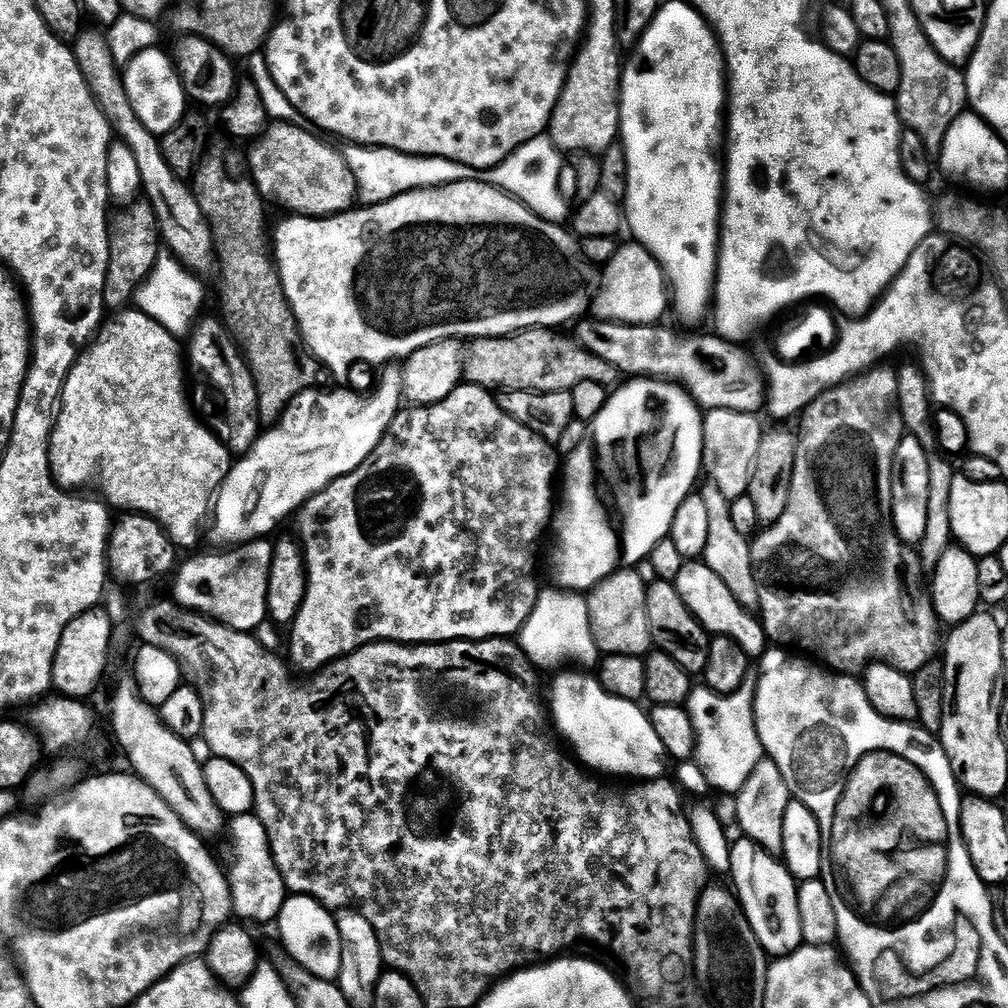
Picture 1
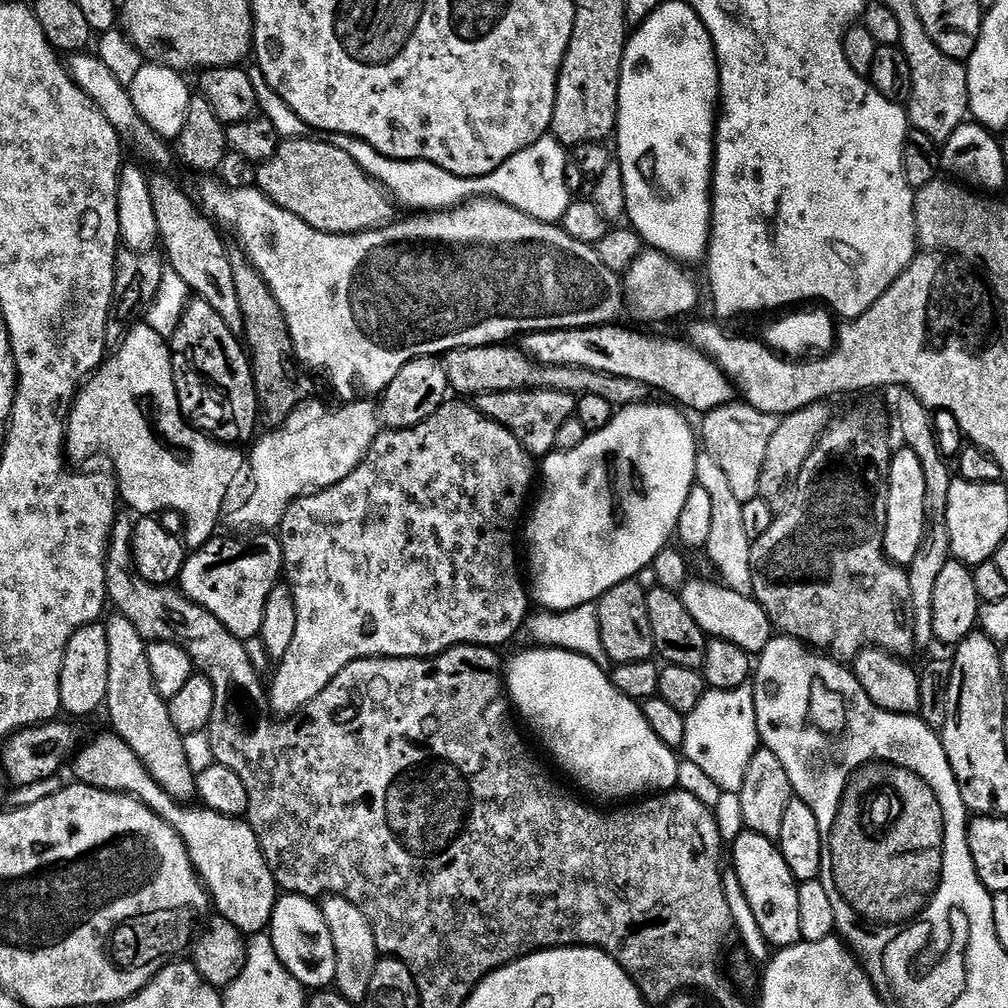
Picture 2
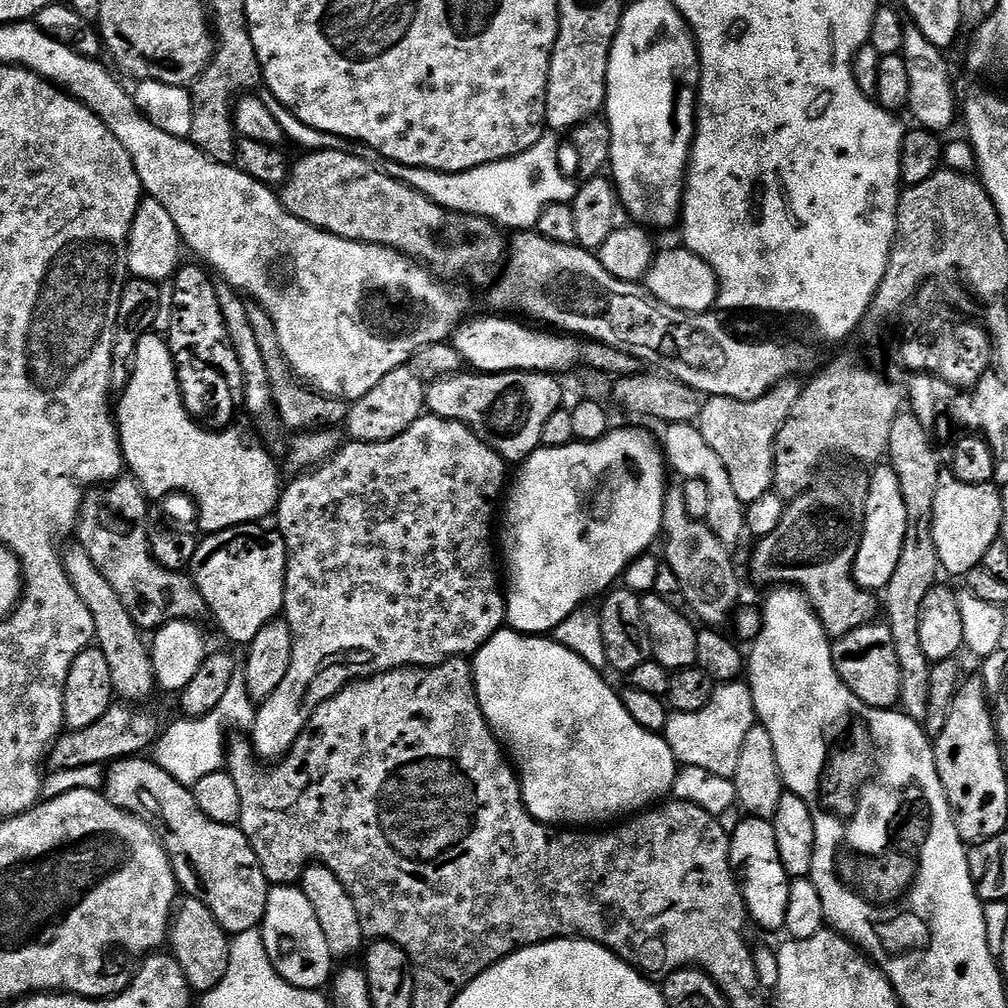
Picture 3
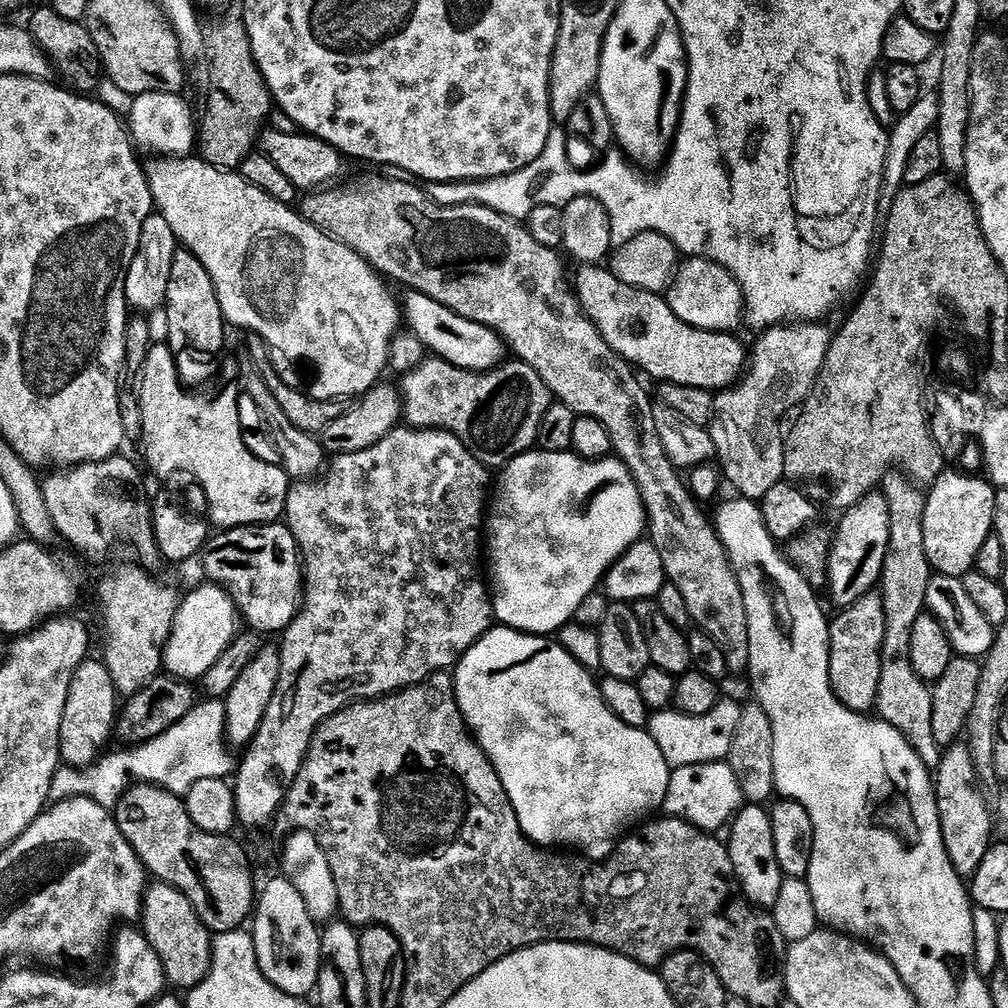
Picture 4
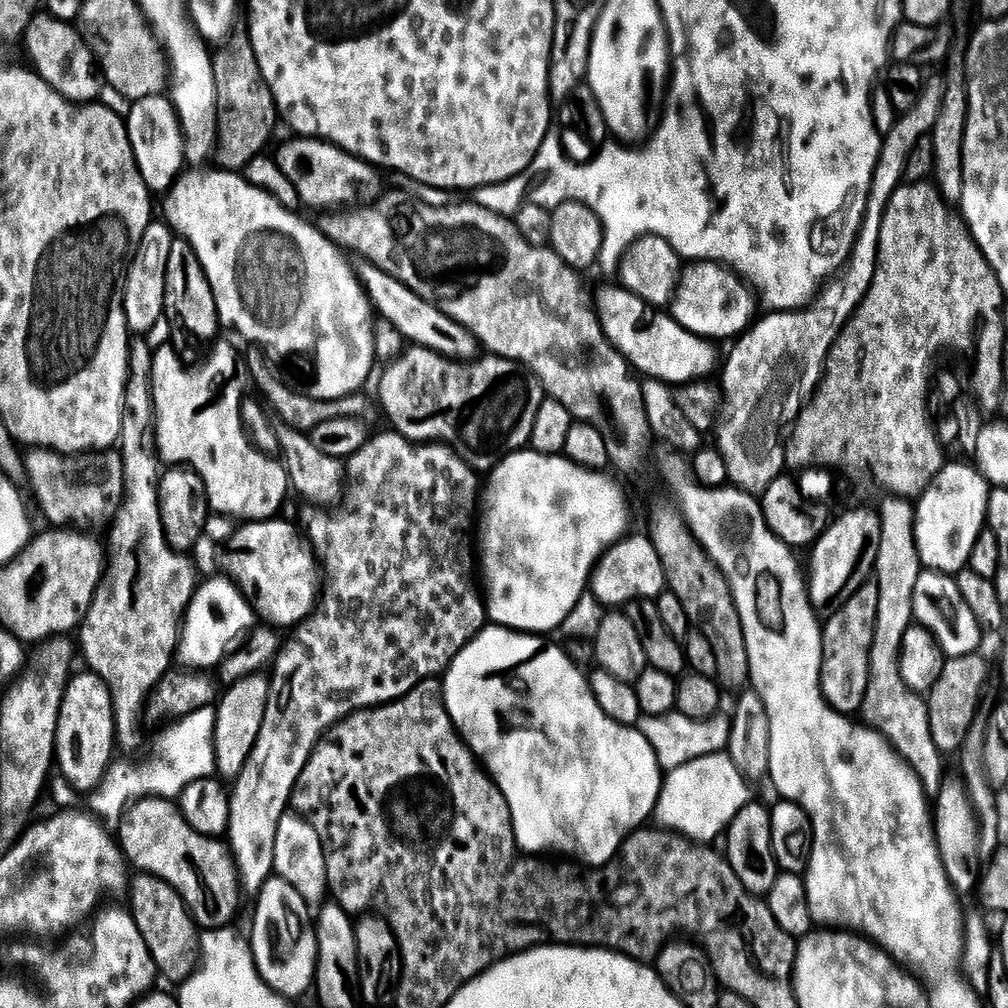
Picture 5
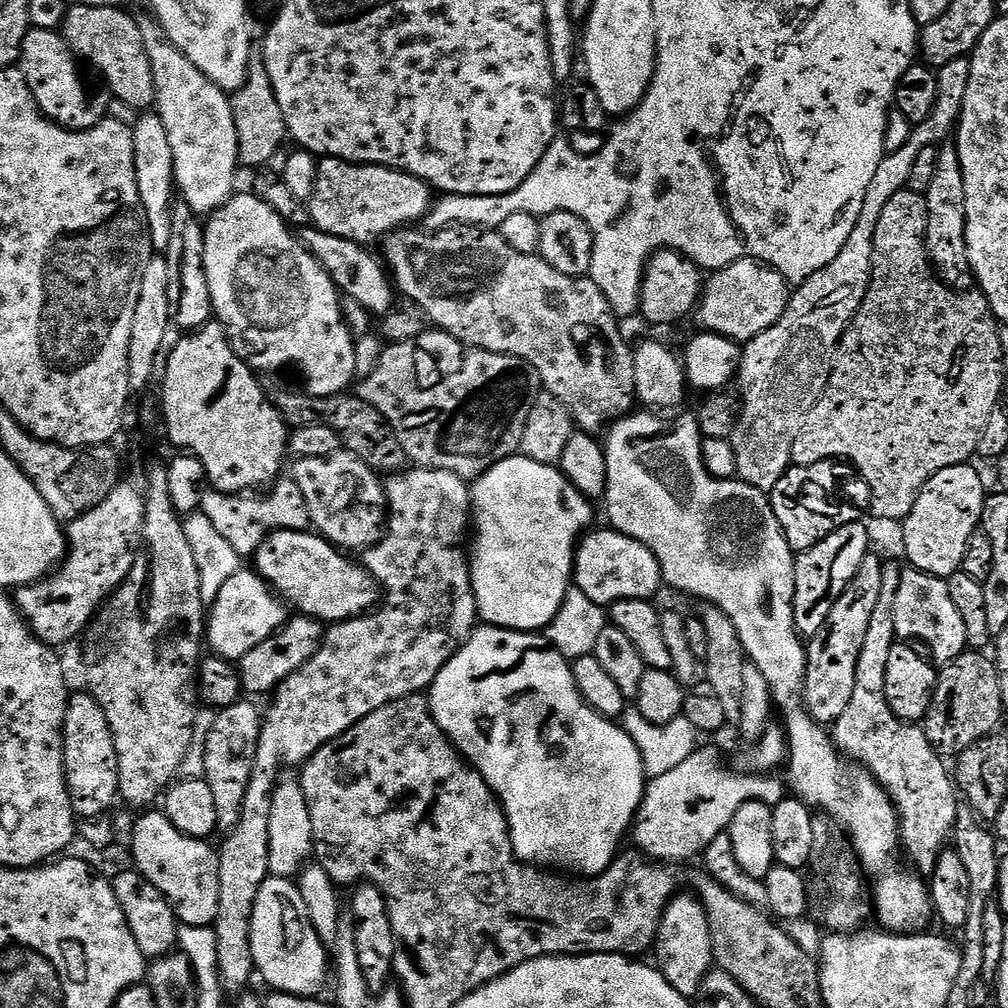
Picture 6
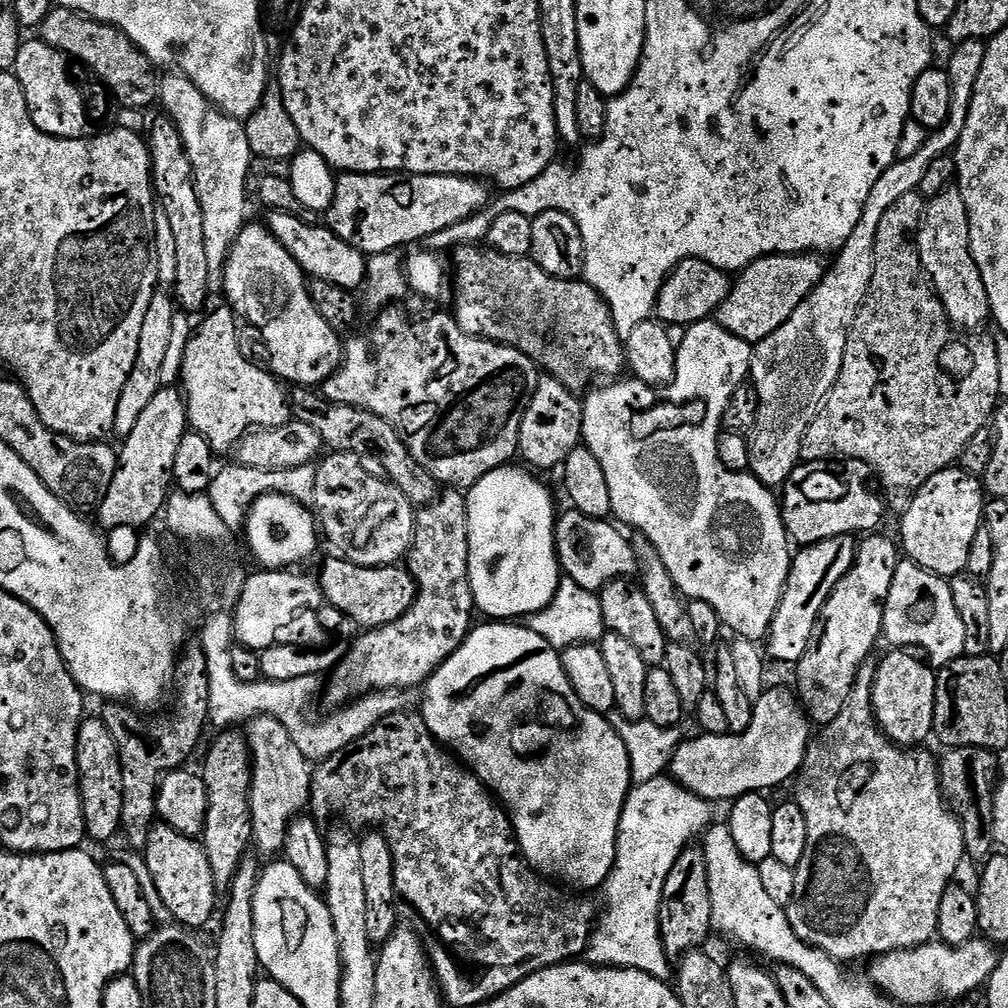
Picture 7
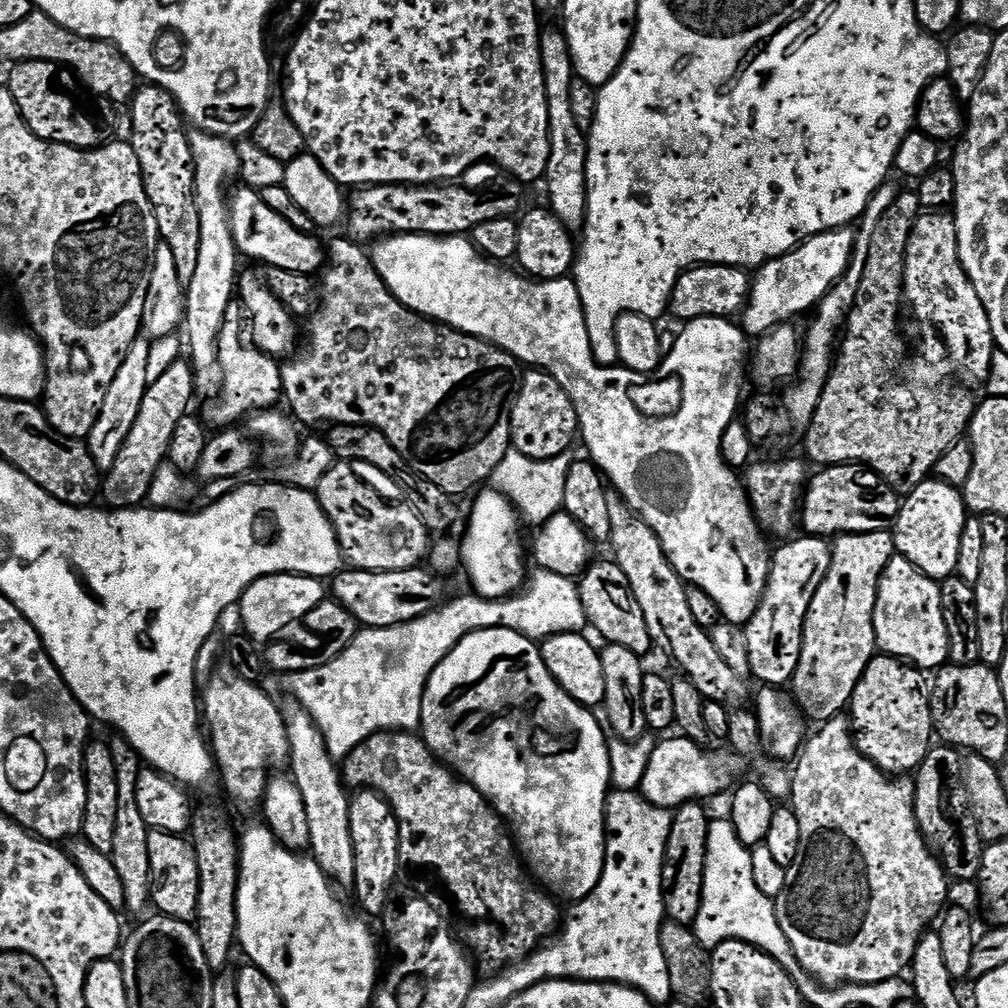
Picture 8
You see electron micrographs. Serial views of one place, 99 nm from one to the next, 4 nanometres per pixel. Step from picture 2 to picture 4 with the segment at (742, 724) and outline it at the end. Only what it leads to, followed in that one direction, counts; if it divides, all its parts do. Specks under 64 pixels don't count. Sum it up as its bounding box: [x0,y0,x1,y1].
[647,698,741,770]

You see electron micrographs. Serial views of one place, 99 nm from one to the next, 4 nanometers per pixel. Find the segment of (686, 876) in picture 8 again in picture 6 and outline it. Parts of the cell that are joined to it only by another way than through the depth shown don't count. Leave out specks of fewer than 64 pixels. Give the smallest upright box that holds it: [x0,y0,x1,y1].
[654,895,714,998]

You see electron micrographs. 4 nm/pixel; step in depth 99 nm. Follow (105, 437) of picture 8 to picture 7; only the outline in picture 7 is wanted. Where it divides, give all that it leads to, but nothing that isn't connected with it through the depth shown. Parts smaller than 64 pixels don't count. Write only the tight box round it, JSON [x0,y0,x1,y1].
[112,291,176,437]

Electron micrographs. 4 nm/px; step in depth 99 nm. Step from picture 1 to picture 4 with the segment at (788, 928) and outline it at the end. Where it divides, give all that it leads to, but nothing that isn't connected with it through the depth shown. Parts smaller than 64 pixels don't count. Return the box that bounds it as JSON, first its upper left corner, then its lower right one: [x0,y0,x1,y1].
[727,804,786,910]

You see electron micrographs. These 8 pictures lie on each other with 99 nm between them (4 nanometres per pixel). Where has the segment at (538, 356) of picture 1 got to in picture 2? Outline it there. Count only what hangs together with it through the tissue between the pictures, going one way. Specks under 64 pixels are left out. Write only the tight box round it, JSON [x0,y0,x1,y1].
[442,343,650,406]

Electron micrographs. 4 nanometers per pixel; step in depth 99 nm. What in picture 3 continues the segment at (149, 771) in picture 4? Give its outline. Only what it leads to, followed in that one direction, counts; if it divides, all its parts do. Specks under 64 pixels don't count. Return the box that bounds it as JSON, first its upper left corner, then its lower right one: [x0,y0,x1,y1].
[154,670,257,787]

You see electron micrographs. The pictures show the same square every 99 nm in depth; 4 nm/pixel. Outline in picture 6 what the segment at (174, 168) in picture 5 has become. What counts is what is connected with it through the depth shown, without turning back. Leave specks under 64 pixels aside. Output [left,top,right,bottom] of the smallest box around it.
[132,114,176,250]

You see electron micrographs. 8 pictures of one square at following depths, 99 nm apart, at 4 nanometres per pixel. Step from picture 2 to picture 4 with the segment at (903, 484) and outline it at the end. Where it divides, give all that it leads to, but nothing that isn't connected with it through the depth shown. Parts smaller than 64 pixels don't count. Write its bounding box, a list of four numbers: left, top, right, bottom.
[826,491,890,609]

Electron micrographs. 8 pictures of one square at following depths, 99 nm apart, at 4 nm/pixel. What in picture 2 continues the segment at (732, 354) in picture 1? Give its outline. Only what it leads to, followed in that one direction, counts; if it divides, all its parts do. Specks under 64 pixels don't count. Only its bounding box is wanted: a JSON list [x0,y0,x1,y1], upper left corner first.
[522,323,734,414]

